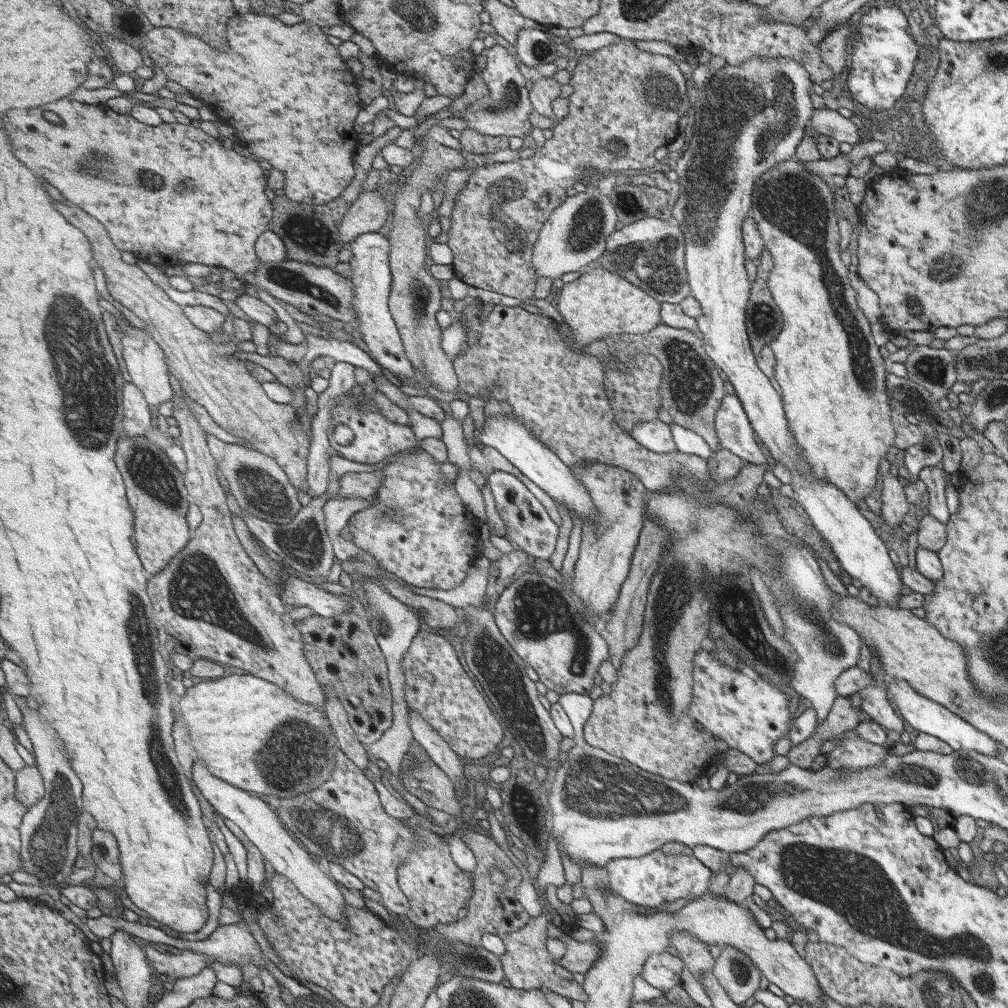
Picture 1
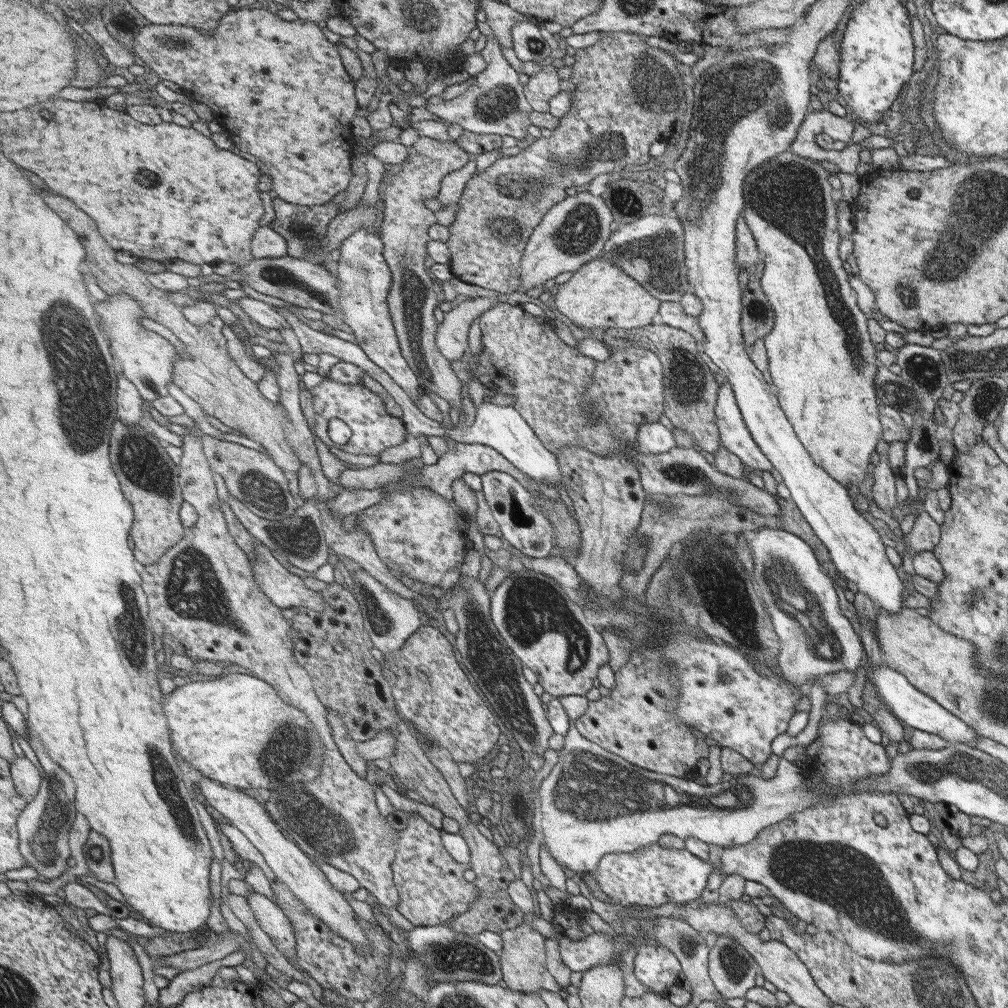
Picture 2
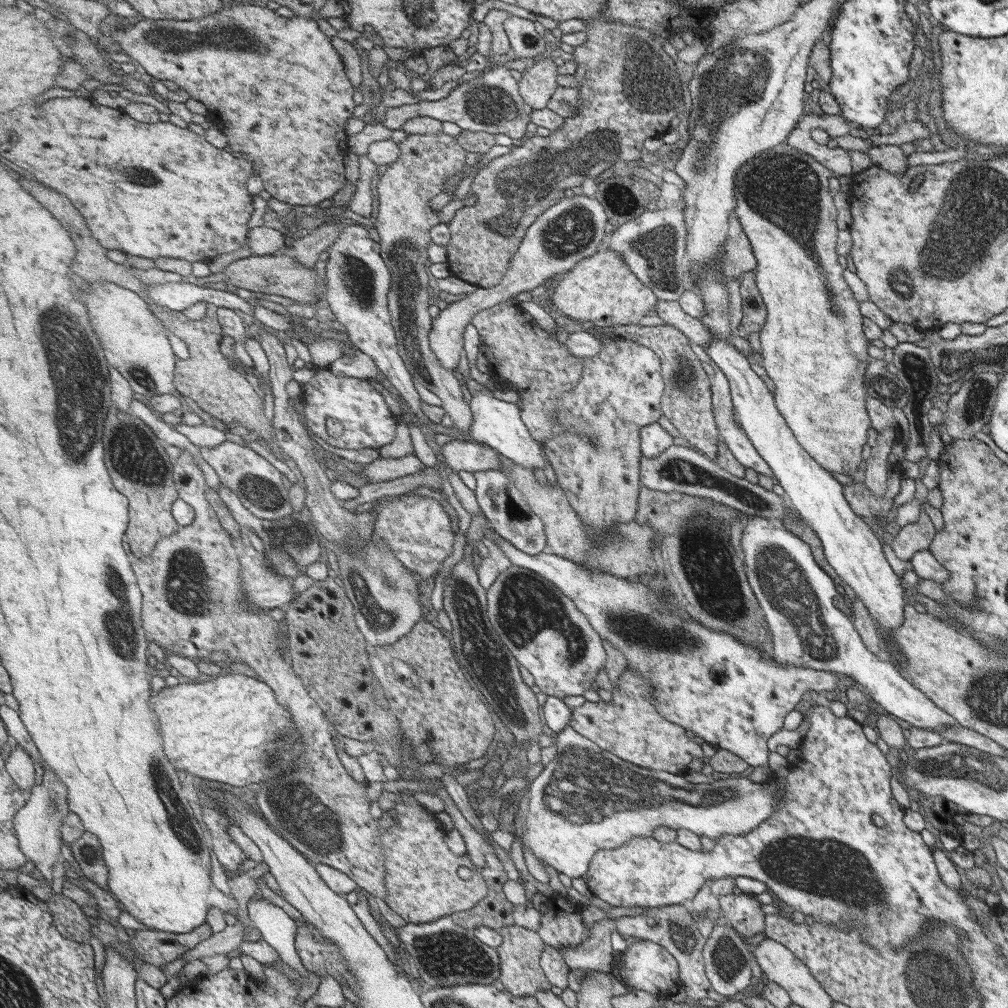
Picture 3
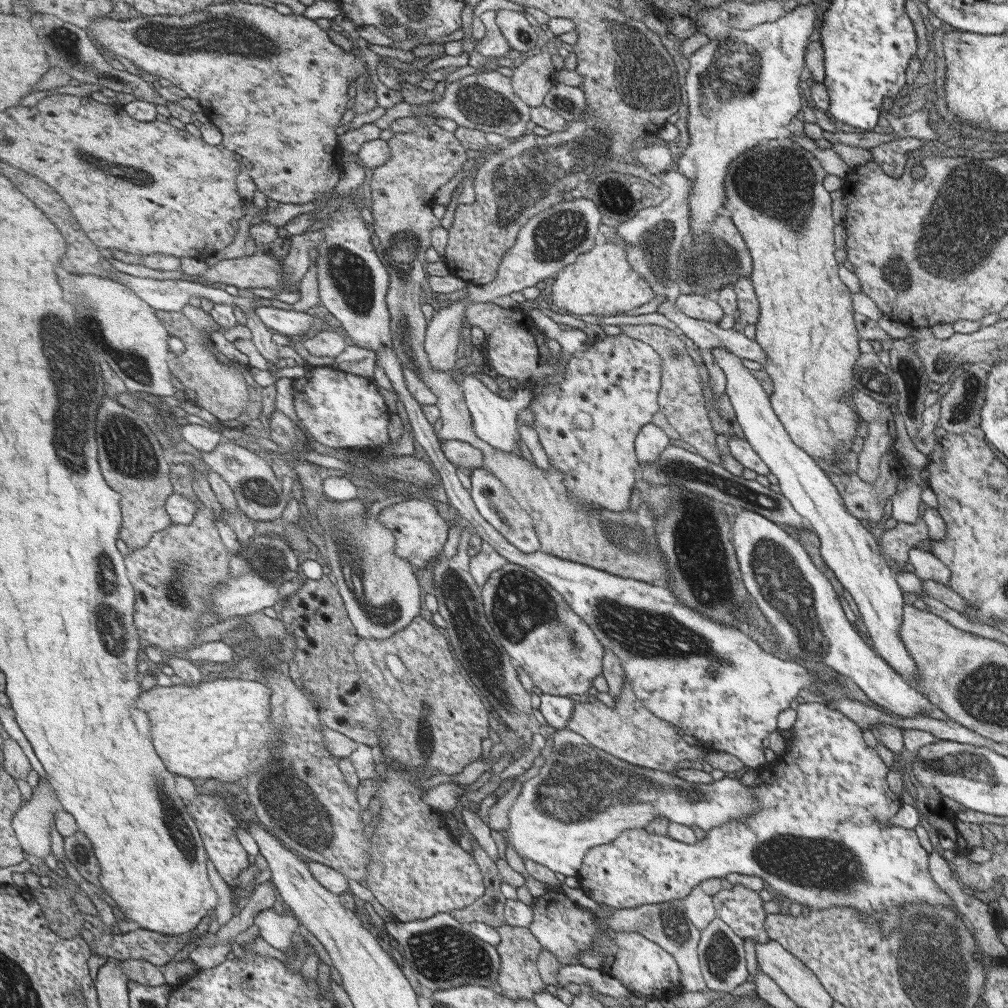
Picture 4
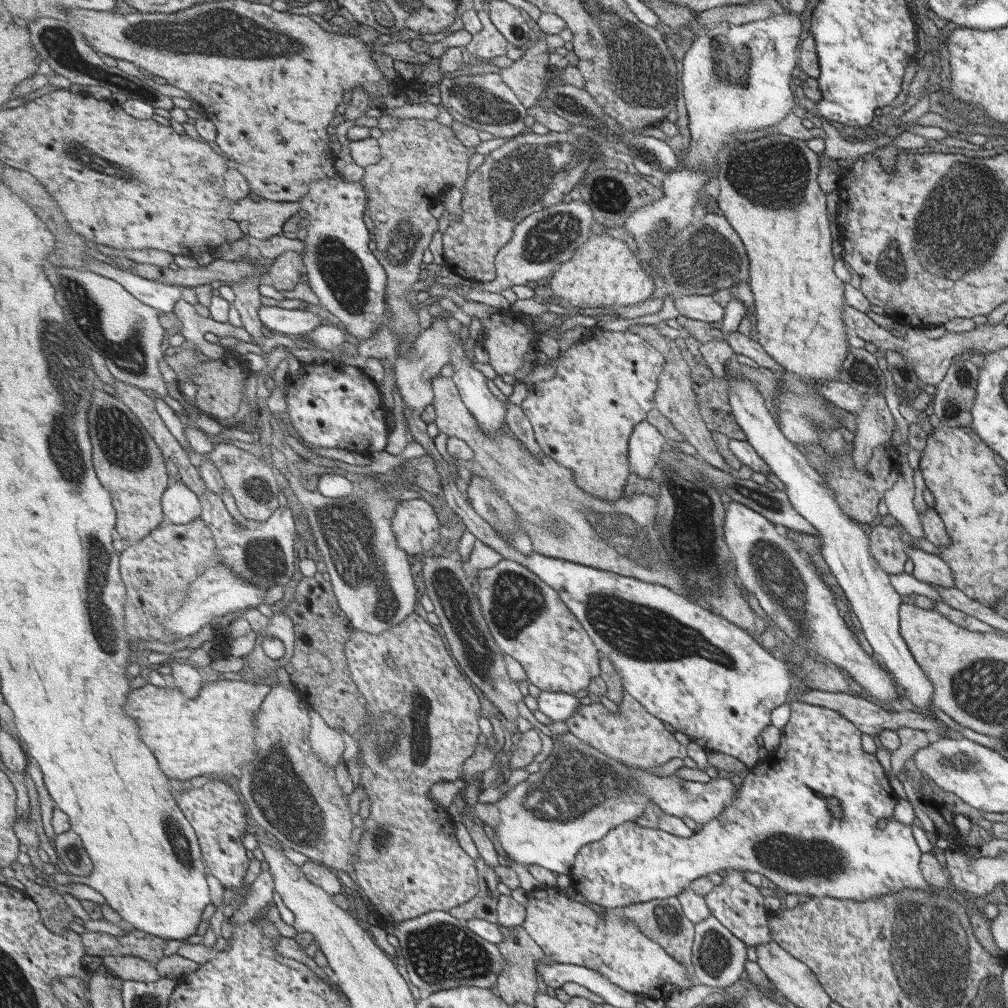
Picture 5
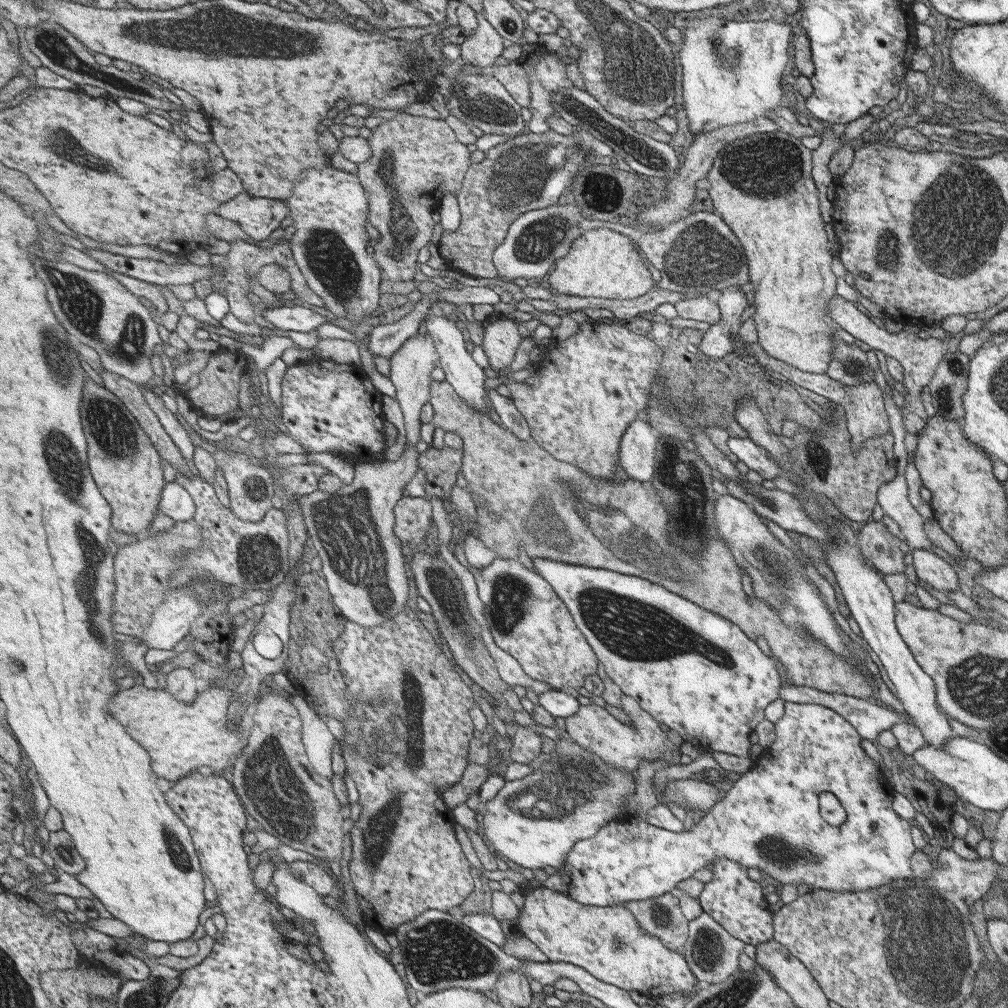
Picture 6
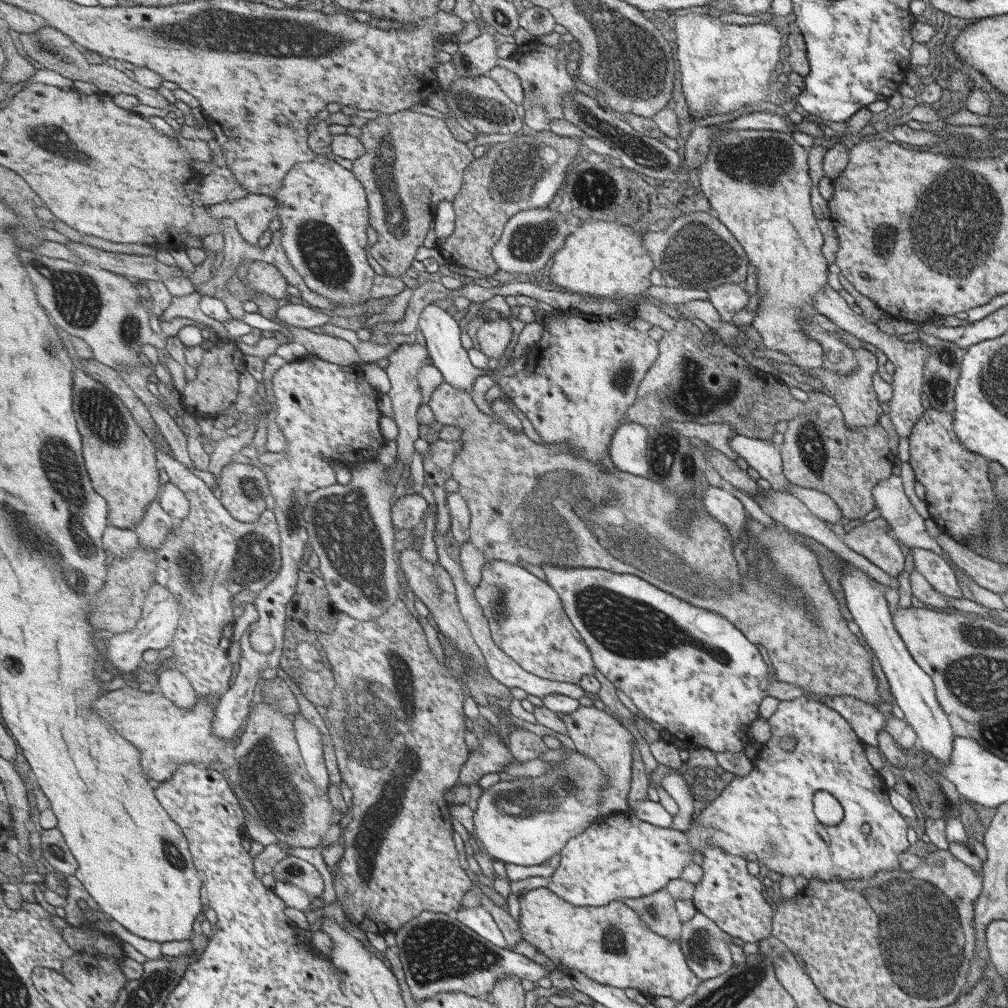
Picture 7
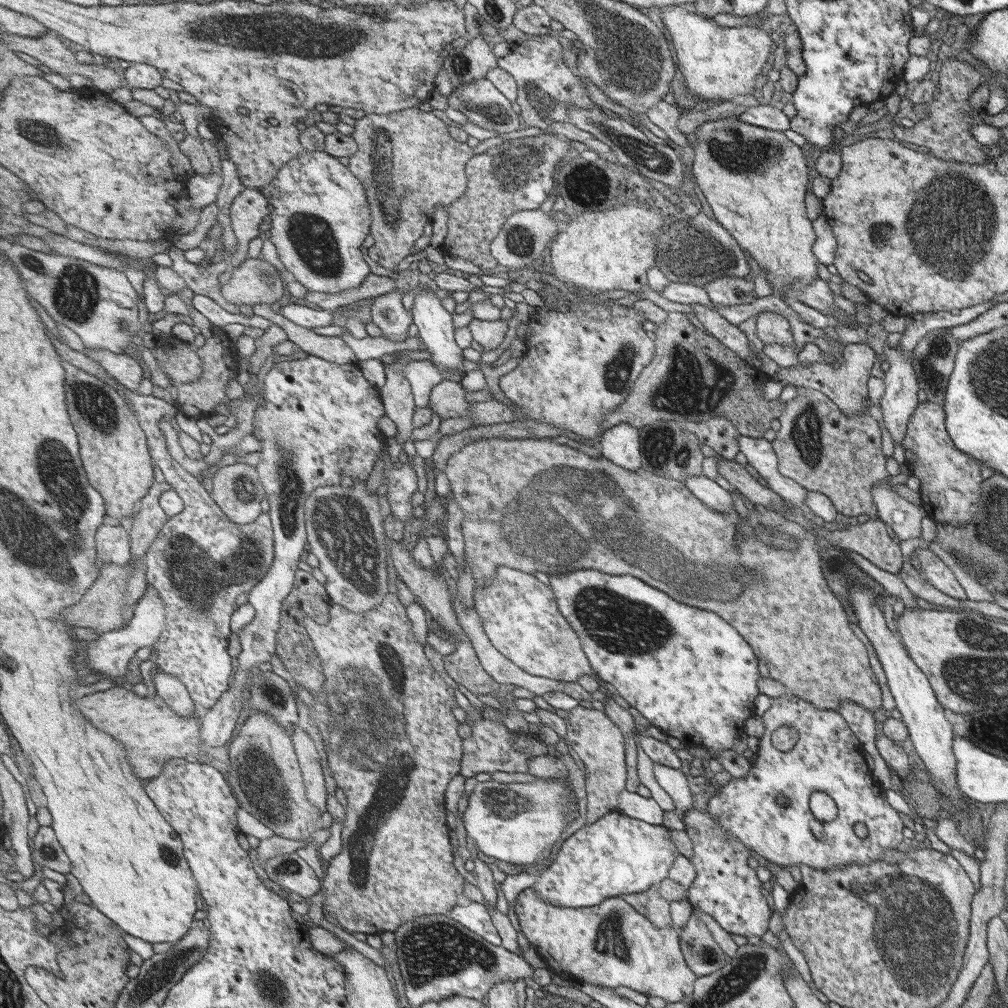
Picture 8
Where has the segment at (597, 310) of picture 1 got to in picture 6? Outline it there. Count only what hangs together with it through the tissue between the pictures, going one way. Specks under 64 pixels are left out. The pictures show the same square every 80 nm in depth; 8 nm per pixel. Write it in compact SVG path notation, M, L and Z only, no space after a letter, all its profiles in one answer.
M607 228L583 230L582 235L572 242L568 253L555 263L555 268L547 274L551 289L565 296L585 296L585 298L611 298L629 300L645 298L648 292L657 288L653 280L652 264L645 253L633 243L629 236Z

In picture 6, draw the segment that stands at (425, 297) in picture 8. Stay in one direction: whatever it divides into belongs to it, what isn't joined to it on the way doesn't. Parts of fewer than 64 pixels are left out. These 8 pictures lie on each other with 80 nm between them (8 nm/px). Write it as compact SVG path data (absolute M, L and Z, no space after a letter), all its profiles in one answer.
M447 316L427 317L425 326L431 338L436 342L436 347L440 354L441 367L443 367L447 373L446 380L464 397L467 404L471 404L473 408L480 410L480 412L487 412L489 405L491 405L491 398L489 398L487 389L485 389L487 376L485 376L485 372L483 372L483 368L473 360L473 356L471 356L471 353L467 350L465 338L463 338L464 332L459 330L455 322L447 320Z

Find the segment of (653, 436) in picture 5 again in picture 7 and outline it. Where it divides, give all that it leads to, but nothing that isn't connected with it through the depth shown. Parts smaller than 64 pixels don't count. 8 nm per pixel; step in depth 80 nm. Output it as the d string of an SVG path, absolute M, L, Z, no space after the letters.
M628 422L616 428L608 446L611 466L638 477L649 477L648 430L642 424Z

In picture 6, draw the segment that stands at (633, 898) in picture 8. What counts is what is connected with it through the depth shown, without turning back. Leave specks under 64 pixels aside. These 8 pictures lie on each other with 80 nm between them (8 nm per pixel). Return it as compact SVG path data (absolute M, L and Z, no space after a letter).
M670 892L621 904L636 917L637 924L651 936L656 936L673 952L682 952L687 938L688 920L678 907L678 897Z

